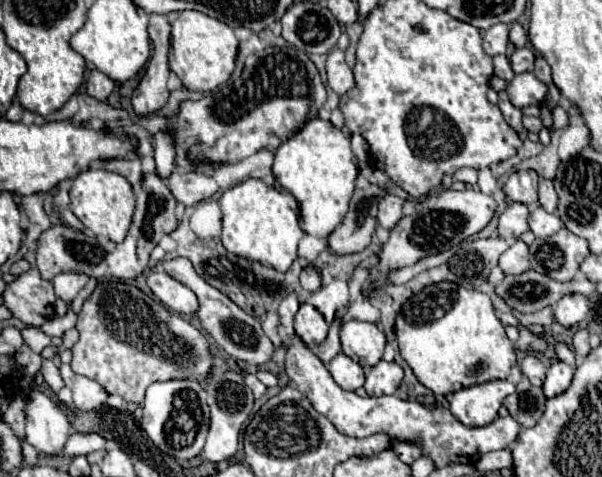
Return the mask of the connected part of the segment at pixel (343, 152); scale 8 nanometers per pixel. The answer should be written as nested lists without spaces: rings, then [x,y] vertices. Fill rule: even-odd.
[[[308,119],[304,129],[296,131],[276,149],[272,171],[274,187],[296,197],[302,215],[300,225],[308,235],[326,239],[342,223],[348,201],[354,193],[358,161],[350,149],[348,137],[330,121]]]

